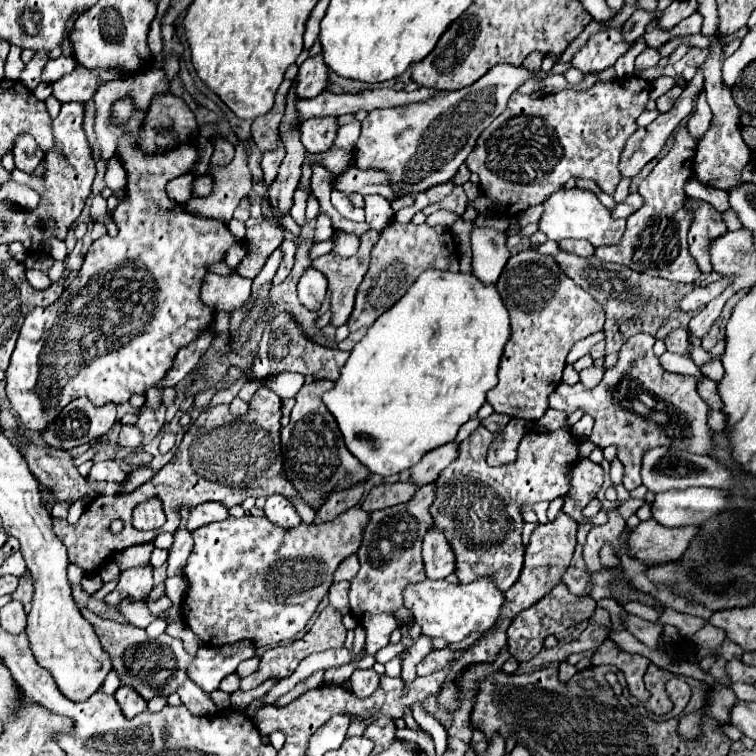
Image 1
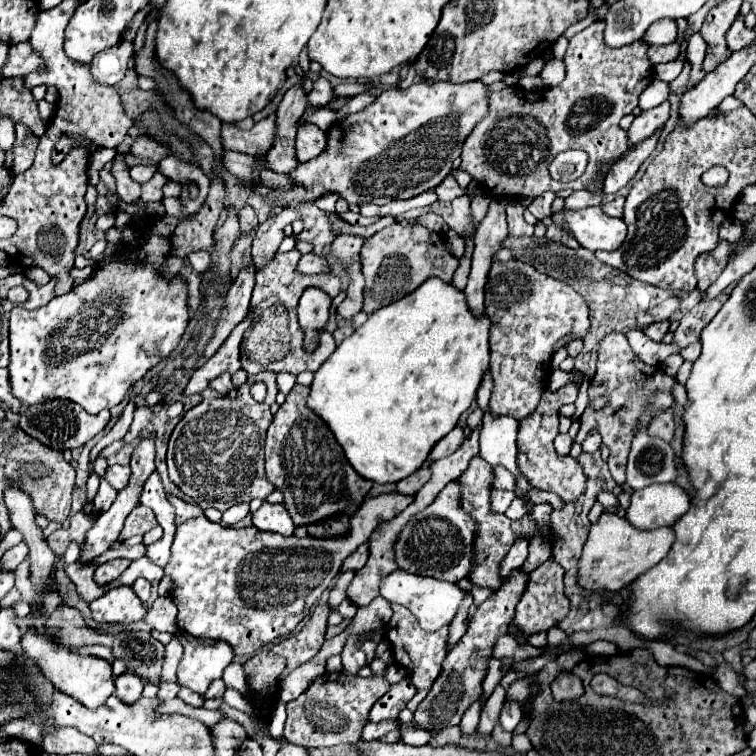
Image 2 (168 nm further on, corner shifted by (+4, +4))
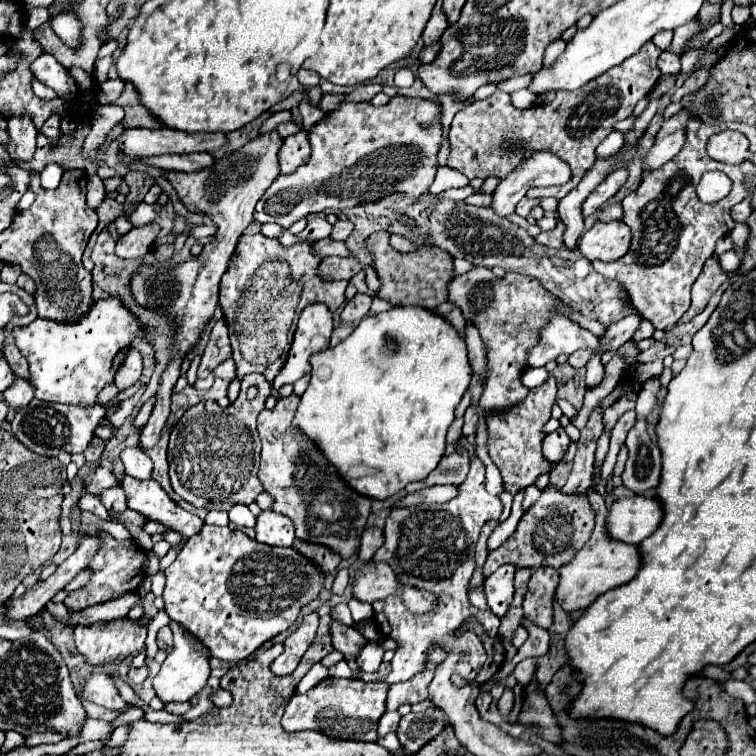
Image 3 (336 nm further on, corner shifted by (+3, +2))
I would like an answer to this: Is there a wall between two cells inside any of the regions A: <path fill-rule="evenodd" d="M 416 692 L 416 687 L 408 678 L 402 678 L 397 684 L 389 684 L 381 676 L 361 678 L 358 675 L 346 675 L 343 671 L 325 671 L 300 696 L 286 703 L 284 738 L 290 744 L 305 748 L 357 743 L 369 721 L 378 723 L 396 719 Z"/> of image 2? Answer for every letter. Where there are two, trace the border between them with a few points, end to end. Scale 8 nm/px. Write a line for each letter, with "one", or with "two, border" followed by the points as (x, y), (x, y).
A: two, border (391, 684), (370, 708), (369, 720)

